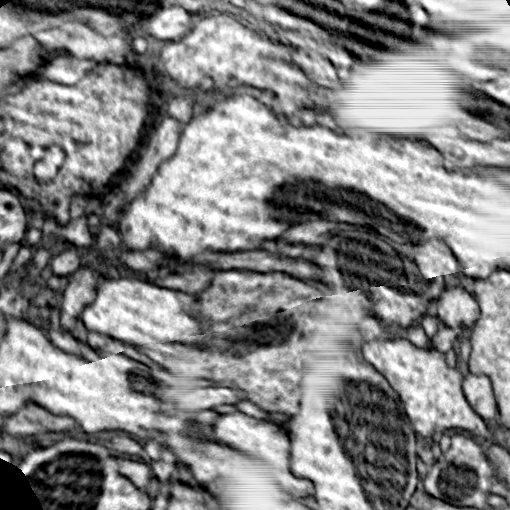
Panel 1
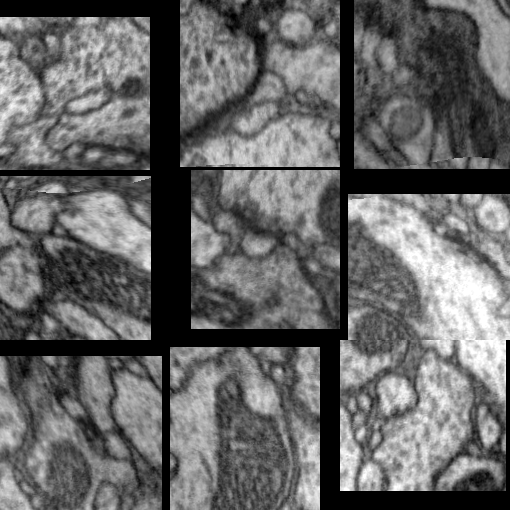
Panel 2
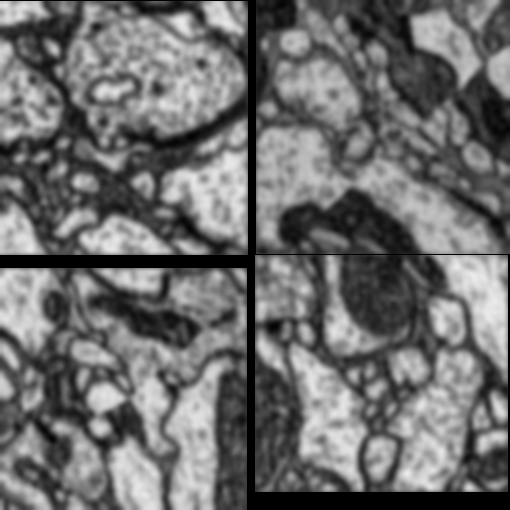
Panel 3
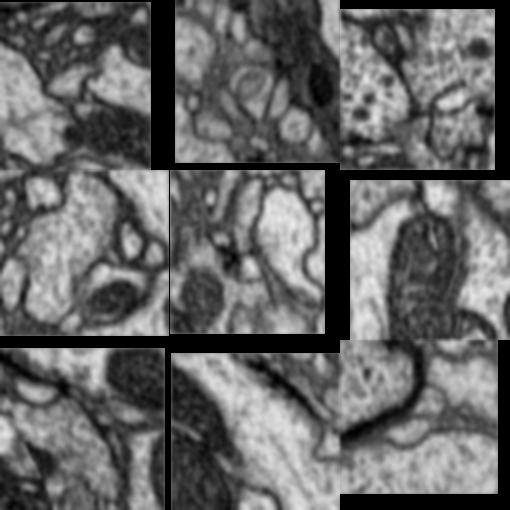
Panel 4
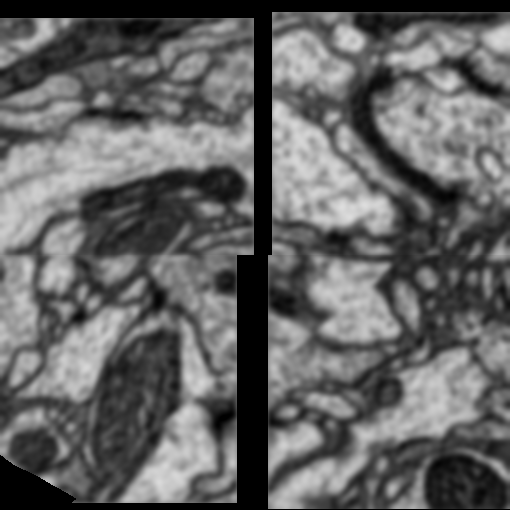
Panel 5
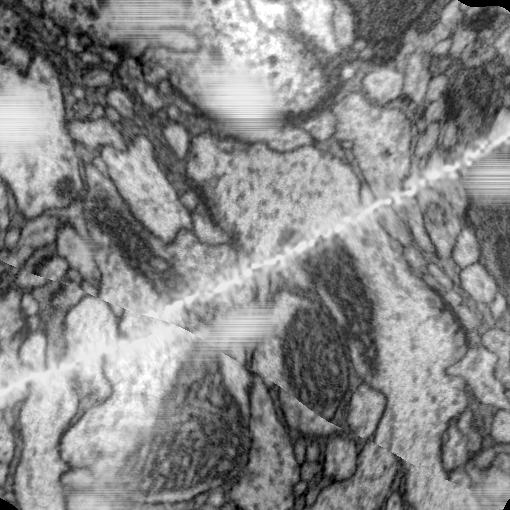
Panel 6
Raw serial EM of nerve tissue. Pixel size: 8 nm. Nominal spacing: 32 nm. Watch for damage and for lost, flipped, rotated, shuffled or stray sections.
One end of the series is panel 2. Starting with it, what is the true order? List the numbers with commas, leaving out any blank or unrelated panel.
2, 4, 6, 3, 1, 5

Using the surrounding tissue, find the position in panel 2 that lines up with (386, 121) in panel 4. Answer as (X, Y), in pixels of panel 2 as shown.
(11, 126)

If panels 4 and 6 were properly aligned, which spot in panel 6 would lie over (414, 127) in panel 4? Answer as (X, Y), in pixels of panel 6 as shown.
(131, 45)

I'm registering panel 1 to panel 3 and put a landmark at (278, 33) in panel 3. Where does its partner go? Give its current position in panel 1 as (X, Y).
(150, 25)

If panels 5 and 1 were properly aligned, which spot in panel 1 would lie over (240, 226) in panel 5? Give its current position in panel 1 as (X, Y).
(266, 251)

